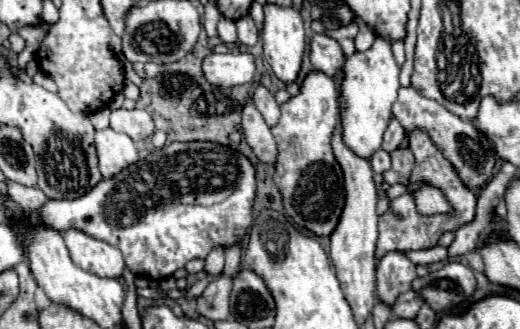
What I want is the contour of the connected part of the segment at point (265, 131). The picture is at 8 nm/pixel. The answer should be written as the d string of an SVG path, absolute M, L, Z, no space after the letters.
M248 102L244 106L242 128L244 128L246 142L254 150L258 160L264 162L264 164L274 166L276 158L278 158L278 148L276 148L274 136L272 136L268 124L264 122L264 118L260 116L260 112L256 110L256 106L252 102Z

